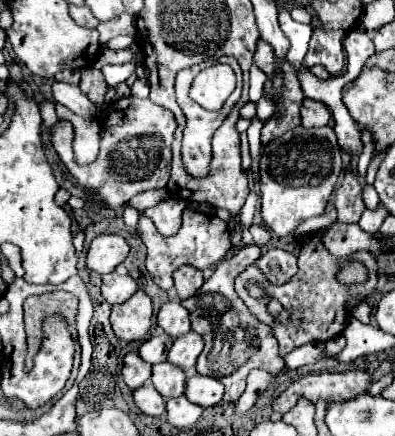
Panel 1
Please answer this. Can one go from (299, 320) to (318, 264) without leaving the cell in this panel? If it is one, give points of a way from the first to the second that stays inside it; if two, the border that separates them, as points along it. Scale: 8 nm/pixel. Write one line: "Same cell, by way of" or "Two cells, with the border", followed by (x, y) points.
Same cell, by way of (312, 292)

